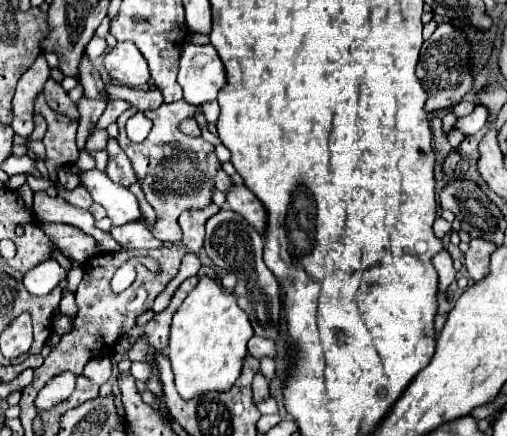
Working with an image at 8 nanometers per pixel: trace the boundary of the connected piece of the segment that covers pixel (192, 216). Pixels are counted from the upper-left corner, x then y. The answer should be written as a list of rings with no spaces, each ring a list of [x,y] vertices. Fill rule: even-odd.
[[[212,204],[206,210],[186,210],[180,216],[180,226],[182,226],[182,242],[184,246],[192,252],[198,254],[204,248],[204,222],[214,216],[220,208]]]

